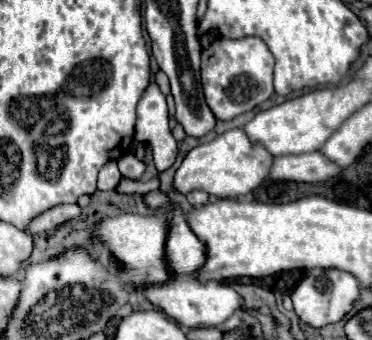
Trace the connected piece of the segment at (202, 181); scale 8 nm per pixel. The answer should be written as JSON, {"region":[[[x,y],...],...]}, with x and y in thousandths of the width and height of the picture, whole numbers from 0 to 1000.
{"region":[[[618,379],[608,391],[581,397],[570,415],[538,421],[522,438],[511,438],[468,509],[462,544],[489,574],[543,556],[591,585],[629,585],[699,550],[715,532],[726,485],[731,485],[731,456],[720,456],[710,432],[683,426],[656,397],[651,379]]]}

